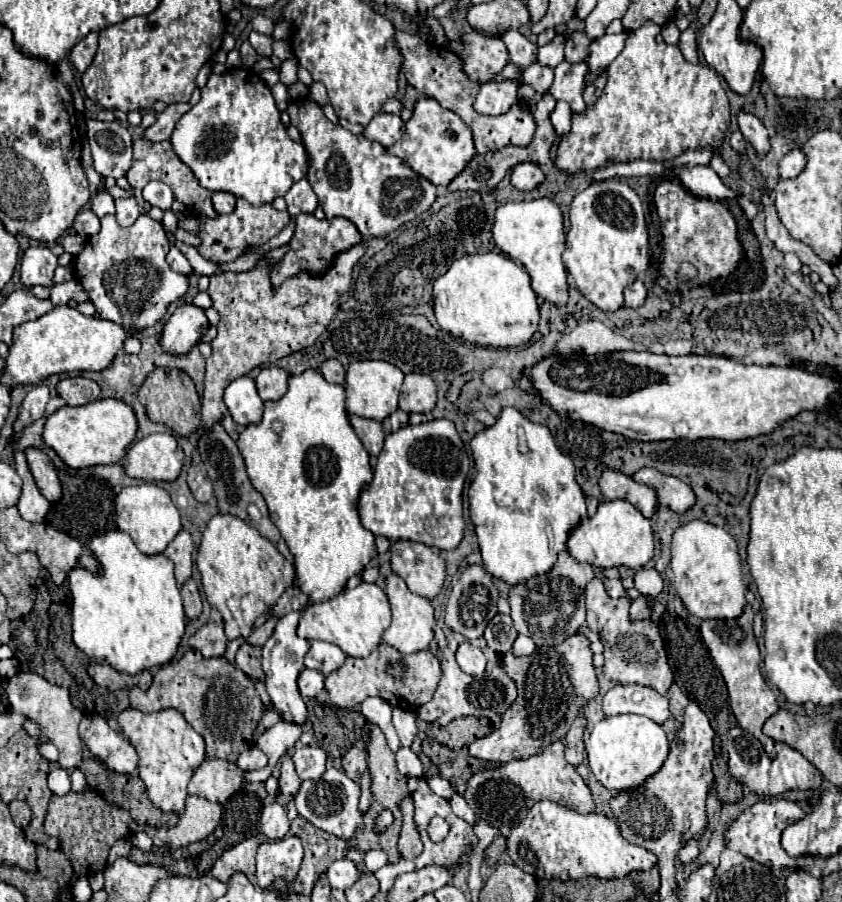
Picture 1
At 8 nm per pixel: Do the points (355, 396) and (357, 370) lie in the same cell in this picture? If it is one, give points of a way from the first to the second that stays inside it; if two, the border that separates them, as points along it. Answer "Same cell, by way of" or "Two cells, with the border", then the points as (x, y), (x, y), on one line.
Same cell, by way of (356, 384)

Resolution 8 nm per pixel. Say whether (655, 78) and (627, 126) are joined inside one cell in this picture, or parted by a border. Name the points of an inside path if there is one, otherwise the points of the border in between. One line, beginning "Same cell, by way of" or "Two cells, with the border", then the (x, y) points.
Same cell, by way of (625, 118)

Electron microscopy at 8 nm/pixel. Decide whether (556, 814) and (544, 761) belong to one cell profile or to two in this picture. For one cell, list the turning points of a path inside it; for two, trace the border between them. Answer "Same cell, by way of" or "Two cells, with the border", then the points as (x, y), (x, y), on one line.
Two cells, with the border (518, 824), (525, 819), (534, 803), (544, 799), (556, 801), (556, 803), (561, 803), (564, 807), (569, 807), (580, 813), (589, 813), (595, 810)

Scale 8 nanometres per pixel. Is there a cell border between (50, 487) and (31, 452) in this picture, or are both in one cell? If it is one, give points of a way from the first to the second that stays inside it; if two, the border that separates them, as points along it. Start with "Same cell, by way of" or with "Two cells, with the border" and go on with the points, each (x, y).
Same cell, by way of (43, 469)

